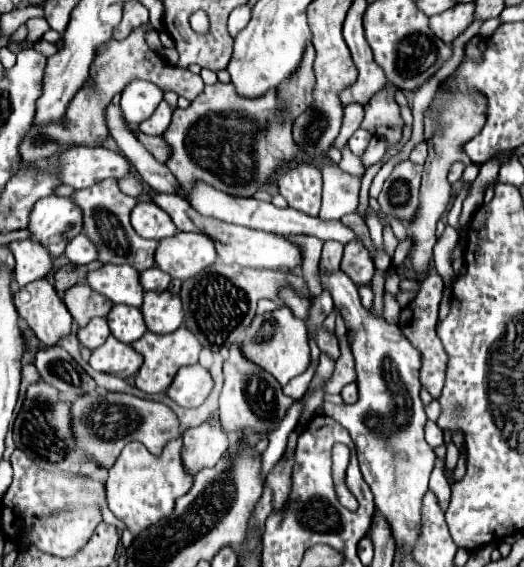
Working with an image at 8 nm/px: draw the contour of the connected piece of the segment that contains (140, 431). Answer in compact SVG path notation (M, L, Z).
M87 393L83 397L77 397L69 407L75 445L87 451L89 461L97 463L101 469L109 469L129 441L141 441L153 455L159 455L167 441L179 437L179 421L167 405L147 401L135 395Z

